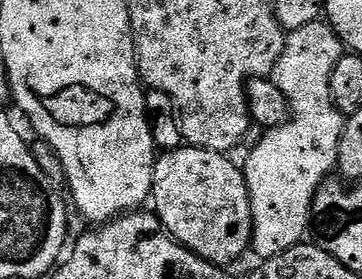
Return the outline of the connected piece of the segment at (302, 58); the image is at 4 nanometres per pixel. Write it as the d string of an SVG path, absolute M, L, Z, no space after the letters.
M323 19L315 20L310 22L310 26L302 26L287 33L284 49L270 79L278 86L278 90L282 90L282 94L286 94L290 113L288 121L277 128L267 129L262 140L251 148L247 153L248 157L242 160L252 211L250 248L253 253L256 251L260 255L261 261L274 258L278 254L286 254L286 250L290 250L305 239L312 219L314 194L320 189L321 184L337 171L338 142L342 138L346 117L343 112L336 109L332 101L330 74L334 74L334 66L345 52L340 35Z

